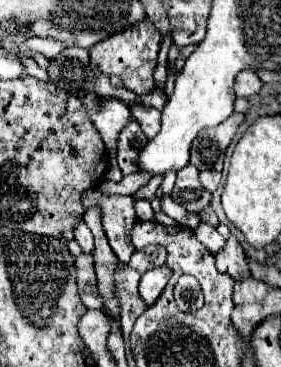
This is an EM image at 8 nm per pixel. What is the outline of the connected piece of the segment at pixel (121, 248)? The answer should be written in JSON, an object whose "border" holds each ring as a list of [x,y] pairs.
{"border":[[[88,189],[82,197],[84,209],[98,205],[102,207],[102,225],[108,237],[108,243],[116,257],[122,263],[128,263],[134,245],[130,241],[132,225],[136,223],[136,209],[134,209],[134,197],[128,195],[102,195],[98,189]]]}

